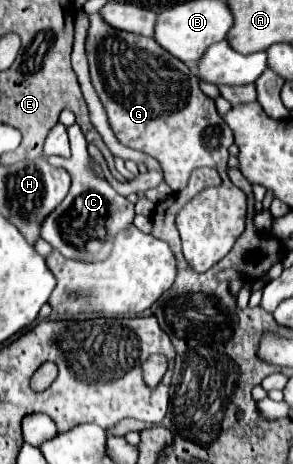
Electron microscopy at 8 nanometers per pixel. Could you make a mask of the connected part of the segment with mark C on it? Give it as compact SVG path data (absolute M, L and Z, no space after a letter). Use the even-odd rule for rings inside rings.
M73 124L69 128L69 140L71 140L73 156L69 160L65 160L65 166L71 166L73 186L71 186L71 192L67 194L67 198L61 202L61 206L53 214L49 214L49 218L45 218L43 228L41 228L41 236L55 250L59 250L65 258L85 260L87 244L93 240L93 234L95 232L97 234L109 232L109 236L113 236L119 230L127 230L133 224L135 210L133 210L133 204L125 196L119 196L109 186L107 180L99 178L91 170L91 158L87 152L87 142L85 142L85 136L77 124Z

